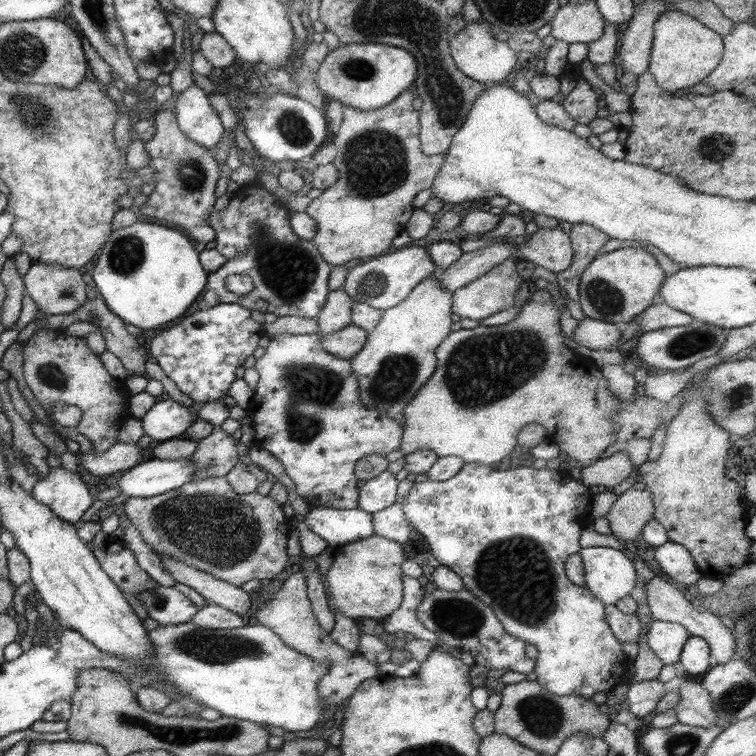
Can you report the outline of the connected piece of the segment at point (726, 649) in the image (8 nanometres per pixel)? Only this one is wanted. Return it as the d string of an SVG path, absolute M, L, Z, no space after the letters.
M654 576L649 582L644 585L645 598L650 610L652 620L661 620L663 622L677 623L687 631L690 637L701 637L707 642L710 648L709 669L714 665L726 663L733 658L733 650L735 650L735 638L731 636L731 632L707 610L703 610L701 605L692 607L683 597L683 592L674 583L667 583L661 578Z

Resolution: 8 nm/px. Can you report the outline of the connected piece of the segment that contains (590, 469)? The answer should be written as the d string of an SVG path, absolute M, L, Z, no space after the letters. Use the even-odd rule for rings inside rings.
M621 451L593 462L581 469L581 484L590 486L615 486L623 482L631 474L633 466L628 455Z

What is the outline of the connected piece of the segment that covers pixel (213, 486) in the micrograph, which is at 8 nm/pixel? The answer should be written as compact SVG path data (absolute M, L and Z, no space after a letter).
M224 477L187 482L175 490L151 498L128 498L124 502L123 512L138 530L143 542L159 556L175 558L235 587L240 588L251 579L272 581L287 564L286 542L291 523L282 514L281 506L256 491L236 494Z

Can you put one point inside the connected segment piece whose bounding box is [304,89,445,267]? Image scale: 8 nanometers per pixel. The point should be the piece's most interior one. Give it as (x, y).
(381, 168)

